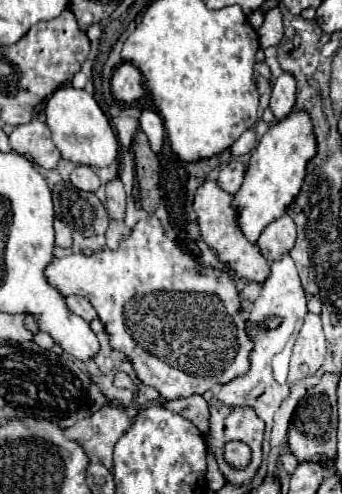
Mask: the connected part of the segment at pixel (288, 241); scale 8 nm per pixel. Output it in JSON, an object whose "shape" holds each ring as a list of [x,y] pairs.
{"shape":[[[283,215],[269,223],[257,241],[257,247],[267,261],[281,259],[285,253],[291,251],[293,245],[295,245],[295,223],[289,215]]]}

